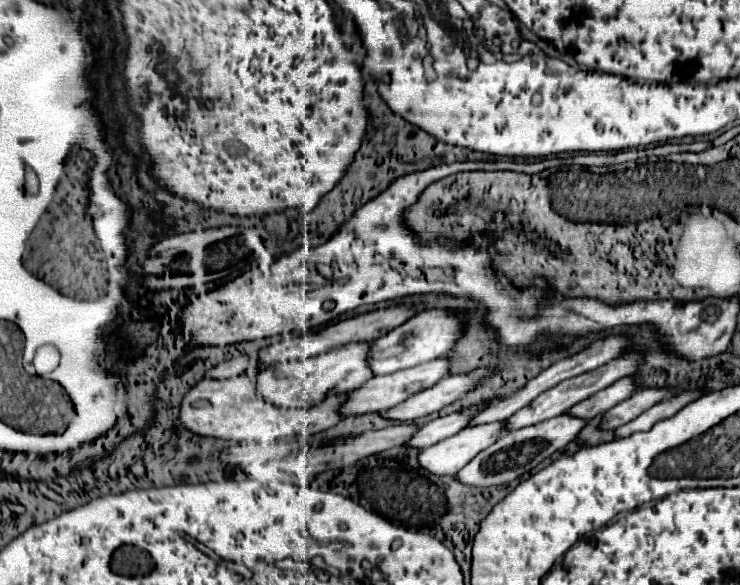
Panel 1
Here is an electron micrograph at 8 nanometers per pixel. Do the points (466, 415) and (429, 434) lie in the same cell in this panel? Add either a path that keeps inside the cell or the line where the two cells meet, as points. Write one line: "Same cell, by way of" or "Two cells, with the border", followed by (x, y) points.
Same cell, by way of (448, 428)

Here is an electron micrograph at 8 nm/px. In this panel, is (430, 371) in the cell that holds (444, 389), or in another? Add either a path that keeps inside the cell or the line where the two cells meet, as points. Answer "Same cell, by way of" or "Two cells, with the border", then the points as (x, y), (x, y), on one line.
Two cells, with the border (390, 408), (401, 404), (401, 402), (414, 396), (417, 392), (425, 390), (425, 388), (433, 387), (439, 380), (444, 379), (448, 375)

